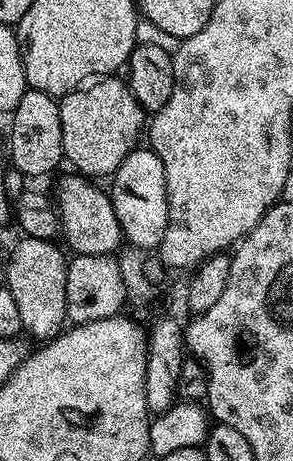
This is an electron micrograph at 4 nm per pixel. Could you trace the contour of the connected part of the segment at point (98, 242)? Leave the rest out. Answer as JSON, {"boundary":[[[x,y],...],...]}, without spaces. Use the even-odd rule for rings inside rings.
{"boundary":[[[70,174],[58,184],[58,196],[56,195],[56,204],[60,209],[60,236],[66,239],[65,247],[71,253],[83,256],[84,254],[104,254],[105,256],[117,253],[118,247],[123,247],[124,237],[120,230],[120,222],[116,218],[116,210],[110,201],[110,193],[105,187],[97,188],[93,179],[87,178],[81,174]]]}

